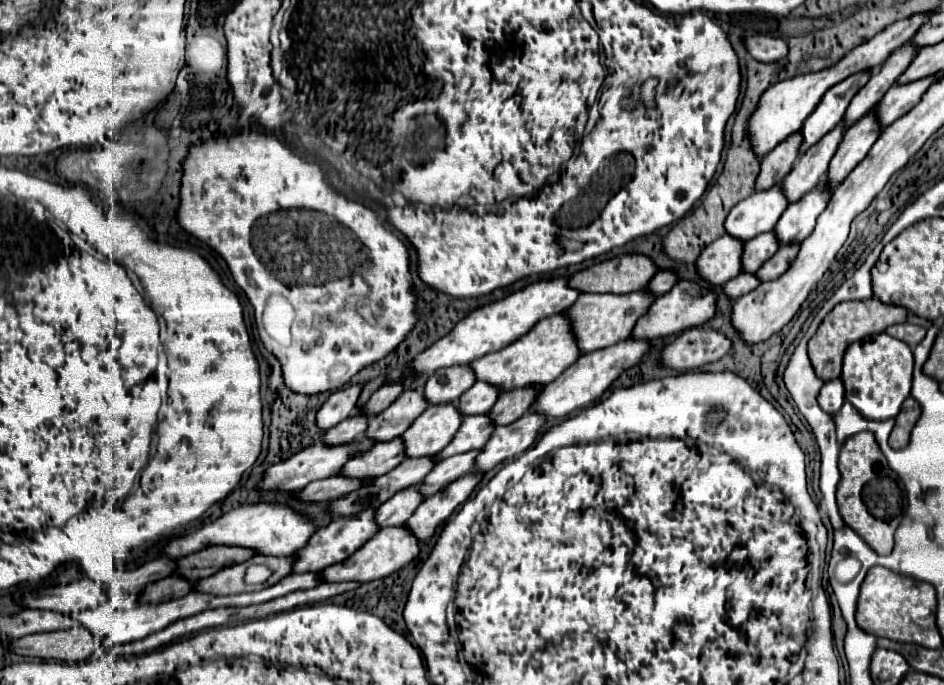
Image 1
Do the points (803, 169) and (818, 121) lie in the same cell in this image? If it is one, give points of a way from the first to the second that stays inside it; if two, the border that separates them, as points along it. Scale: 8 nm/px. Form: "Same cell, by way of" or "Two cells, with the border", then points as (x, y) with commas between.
Two cells, with the border (799, 155), (807, 153), (812, 146), (820, 142), (826, 134), (829, 134), (830, 130), (833, 130), (839, 123), (842, 123)

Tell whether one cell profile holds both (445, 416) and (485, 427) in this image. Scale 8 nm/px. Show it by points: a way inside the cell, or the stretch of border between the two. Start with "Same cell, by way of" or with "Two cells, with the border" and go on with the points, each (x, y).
Two cells, with the border (432, 457), (435, 457), (435, 455), (438, 454), (440, 450), (443, 450), (452, 441), (454, 434), (460, 429), (460, 426), (462, 425), (463, 417)

